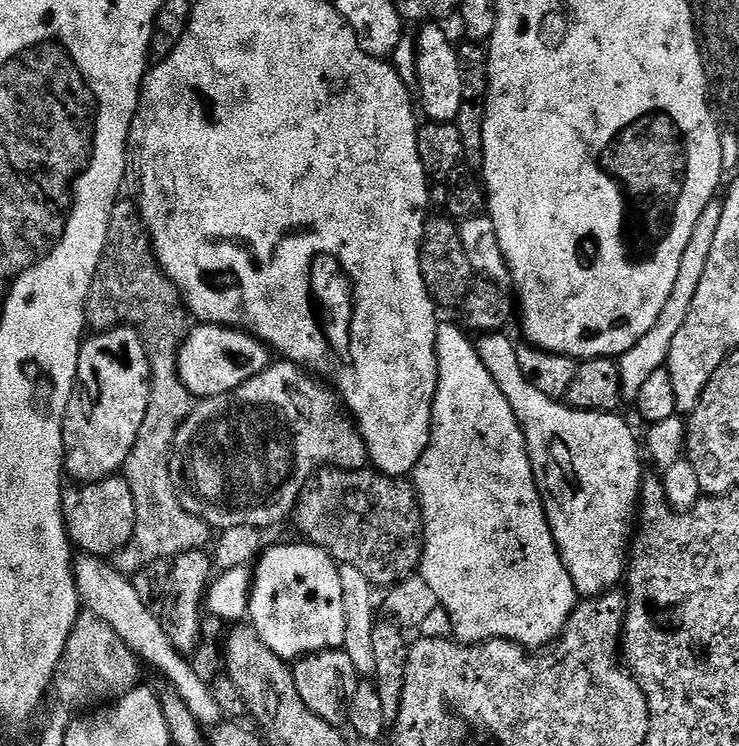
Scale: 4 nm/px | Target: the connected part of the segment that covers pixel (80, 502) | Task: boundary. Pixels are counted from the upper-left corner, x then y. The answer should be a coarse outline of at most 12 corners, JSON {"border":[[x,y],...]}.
{"border":[[123,475],[62,495],[81,553],[112,558],[130,542],[135,496]]}

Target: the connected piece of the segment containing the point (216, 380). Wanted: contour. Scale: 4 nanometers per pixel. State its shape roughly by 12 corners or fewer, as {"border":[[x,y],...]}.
{"border":[[238,328],[188,329],[178,374],[209,400],[262,374],[268,345]]}

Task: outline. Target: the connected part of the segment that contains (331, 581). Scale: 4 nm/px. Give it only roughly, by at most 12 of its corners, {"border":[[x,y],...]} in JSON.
{"border":[[265,547],[250,623],[282,659],[343,649],[335,560]]}

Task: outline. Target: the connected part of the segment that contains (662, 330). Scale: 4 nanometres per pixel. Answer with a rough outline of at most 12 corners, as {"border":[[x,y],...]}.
{"border":[[723,203],[693,221],[659,318],[619,357],[622,398],[634,402],[665,367],[721,222]]}

